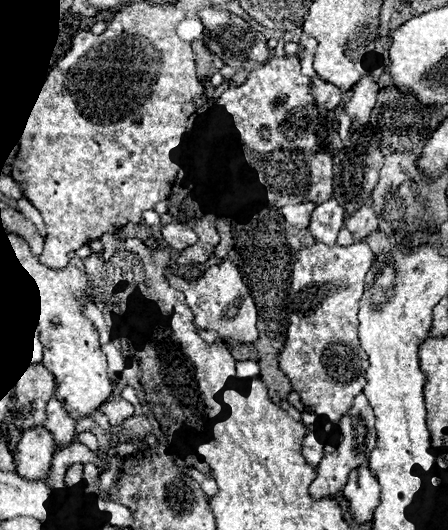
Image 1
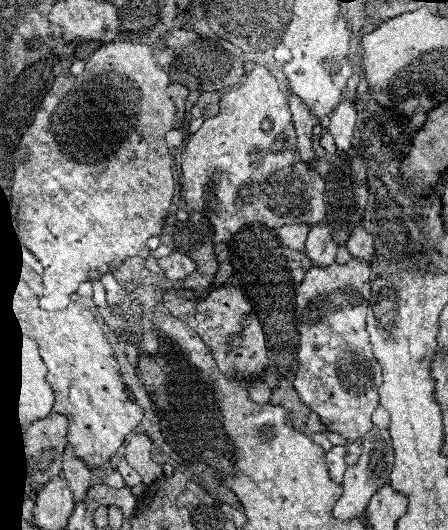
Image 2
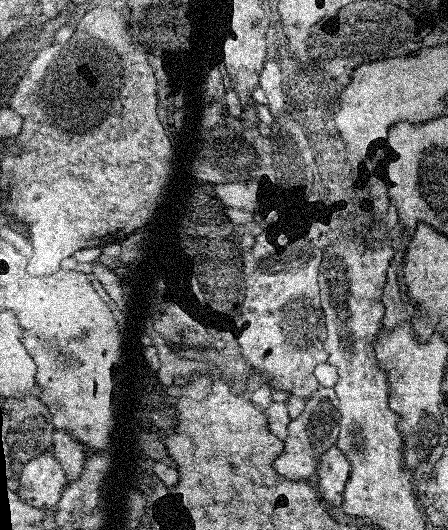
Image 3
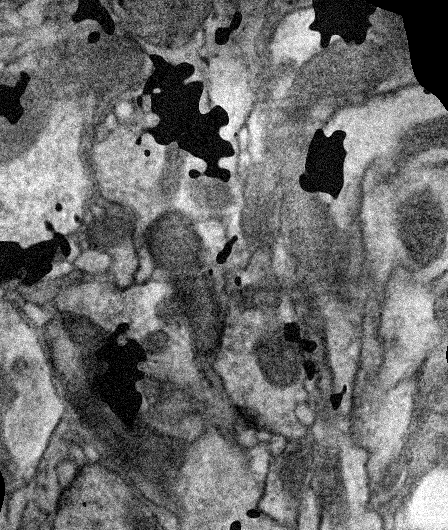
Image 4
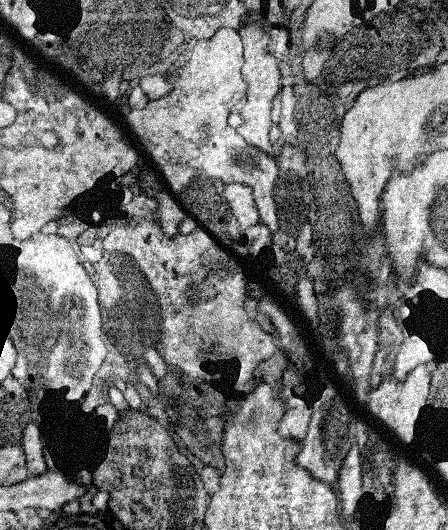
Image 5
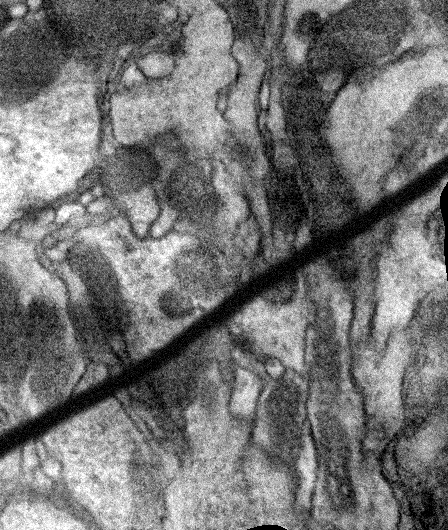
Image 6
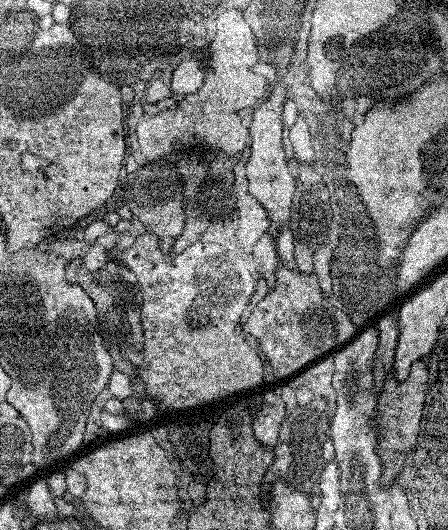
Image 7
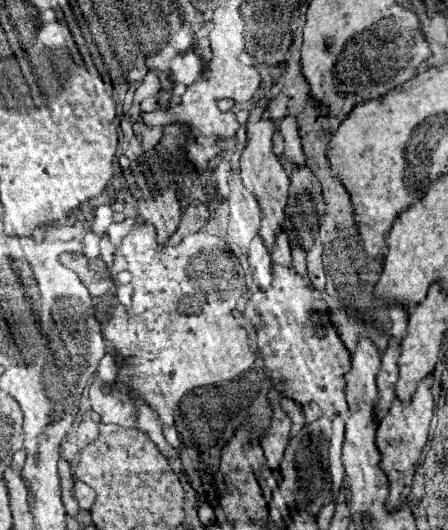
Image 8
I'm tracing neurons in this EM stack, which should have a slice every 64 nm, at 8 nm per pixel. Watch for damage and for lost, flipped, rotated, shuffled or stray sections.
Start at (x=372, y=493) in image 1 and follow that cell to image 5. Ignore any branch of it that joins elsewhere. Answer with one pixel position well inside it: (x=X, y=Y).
(x=350, y=479)

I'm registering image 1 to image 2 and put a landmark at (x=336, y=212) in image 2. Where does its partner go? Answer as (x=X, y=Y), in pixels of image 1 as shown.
(x=342, y=199)

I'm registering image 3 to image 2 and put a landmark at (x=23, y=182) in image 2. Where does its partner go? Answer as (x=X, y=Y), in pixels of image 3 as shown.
(x=12, y=150)

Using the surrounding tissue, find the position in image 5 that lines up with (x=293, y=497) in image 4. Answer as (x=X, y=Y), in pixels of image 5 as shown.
(x=335, y=447)

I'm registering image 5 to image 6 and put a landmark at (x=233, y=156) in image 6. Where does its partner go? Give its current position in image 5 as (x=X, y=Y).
(x=245, y=169)

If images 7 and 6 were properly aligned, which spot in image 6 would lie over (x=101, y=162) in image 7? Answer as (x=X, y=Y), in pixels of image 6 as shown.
(x=73, y=144)

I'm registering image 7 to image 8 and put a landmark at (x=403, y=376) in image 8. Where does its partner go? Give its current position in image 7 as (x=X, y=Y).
(x=396, y=365)

